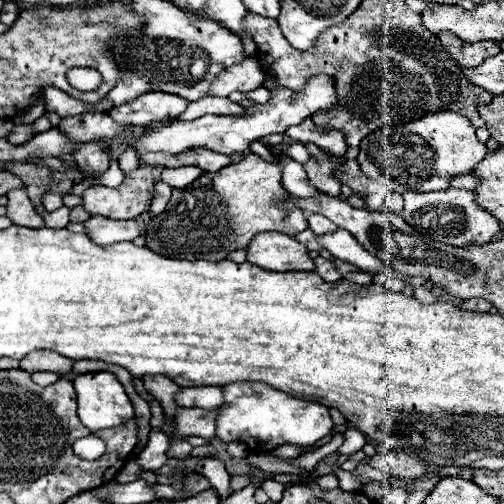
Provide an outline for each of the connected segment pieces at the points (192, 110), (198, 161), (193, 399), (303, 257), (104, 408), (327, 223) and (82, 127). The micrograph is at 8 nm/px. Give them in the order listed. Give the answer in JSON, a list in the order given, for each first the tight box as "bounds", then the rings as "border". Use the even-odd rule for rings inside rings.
[{"bounds":[180,96,246,120],"border":[[[206,96],[196,102],[190,102],[188,108],[180,114],[180,120],[196,120],[204,114],[216,114],[216,116],[242,116],[246,112],[244,106],[232,102],[230,98],[218,98],[218,96]]]},{"bounds":[140,148,230,172],"border":[[[192,148],[184,154],[176,154],[176,156],[168,156],[168,154],[148,154],[148,156],[142,156],[140,158],[142,164],[148,164],[148,166],[164,166],[164,168],[178,168],[178,166],[198,166],[206,172],[214,172],[214,170],[220,170],[224,166],[230,164],[230,158],[224,156],[224,154],[216,154],[216,152],[210,152],[206,148]]]},{"bounds":[176,386,224,410],"border":[[[200,386],[200,388],[182,388],[176,394],[176,404],[180,406],[198,406],[206,410],[220,408],[224,404],[222,388],[216,386]]]},{"bounds":[246,232,314,270],"border":[[[278,232],[256,234],[248,246],[246,260],[264,270],[314,270],[306,246]]]},{"bounds":[74,372,134,432],"border":[[[110,372],[78,374],[74,378],[74,388],[76,388],[76,398],[78,398],[78,418],[82,420],[86,428],[90,428],[90,432],[120,426],[134,416],[134,410],[132,410],[130,398],[124,392],[124,386]]]},{"bounds":[308,214,338,236],"border":[[[310,214],[310,216],[308,216],[308,226],[310,226],[312,232],[318,234],[318,236],[322,236],[322,234],[326,234],[326,232],[336,232],[336,230],[338,230],[338,226],[336,226],[332,220],[328,220],[326,216],[318,216],[318,214]]]},{"bounds":[58,112,140,142],"border":[[[86,112],[86,114],[64,118],[58,128],[64,134],[68,134],[72,142],[98,140],[98,138],[108,138],[108,136],[112,138],[112,136],[122,134],[126,128],[132,128],[134,132],[140,130],[140,126],[120,126],[108,114],[102,114],[102,112]]]}]

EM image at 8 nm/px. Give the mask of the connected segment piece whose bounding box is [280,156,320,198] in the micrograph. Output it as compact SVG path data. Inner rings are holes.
M286 158L280 160L282 162L282 184L284 188L296 196L296 198L316 198L320 196L320 192L308 182L308 176L306 172L302 170L302 164L294 162L292 158Z

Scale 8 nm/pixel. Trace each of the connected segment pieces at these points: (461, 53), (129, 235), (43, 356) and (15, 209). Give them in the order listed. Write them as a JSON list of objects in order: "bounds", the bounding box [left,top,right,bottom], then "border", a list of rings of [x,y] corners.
[{"bounds":[438,32,500,68],"border":[[[440,32],[438,36],[440,36],[444,48],[456,58],[456,62],[458,62],[462,68],[474,68],[474,66],[478,66],[484,58],[500,54],[500,44],[494,42],[494,40],[482,40],[482,42],[468,44],[468,42],[464,42],[464,40],[460,40],[460,38],[458,38],[456,34],[452,34],[452,32]]]},{"bounds":[84,216,140,246],"border":[[[92,216],[88,222],[84,222],[84,226],[88,236],[102,246],[134,240],[140,236],[140,226],[136,220],[108,220],[104,216]]]},{"bounds":[20,350,74,376],"border":[[[44,350],[30,352],[20,360],[20,368],[26,372],[48,370],[48,372],[58,372],[60,376],[68,376],[72,372],[72,366],[74,366],[74,360],[68,360],[66,356],[56,356],[56,352],[44,352]]]},{"bounds":[8,190,46,228],"border":[[[12,190],[8,192],[8,218],[18,224],[18,226],[26,226],[26,228],[44,228],[46,222],[44,218],[34,210],[32,202],[28,196],[24,196],[26,190]]]}]

